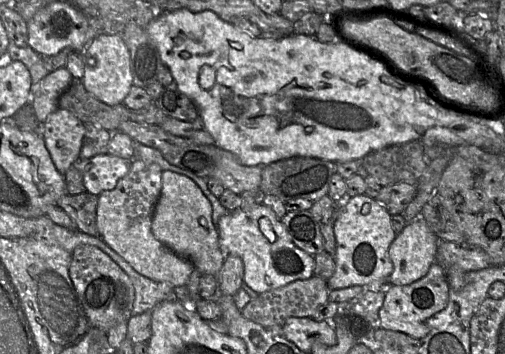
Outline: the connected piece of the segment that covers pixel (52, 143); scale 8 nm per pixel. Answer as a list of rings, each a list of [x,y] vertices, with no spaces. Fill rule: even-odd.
[[[58,107],[41,124],[40,134],[57,171],[64,175],[80,159],[84,123],[70,111]]]

